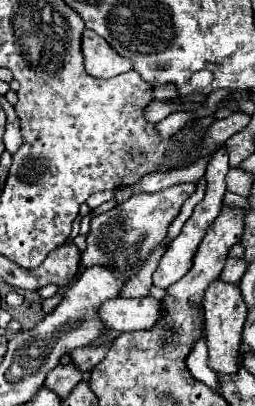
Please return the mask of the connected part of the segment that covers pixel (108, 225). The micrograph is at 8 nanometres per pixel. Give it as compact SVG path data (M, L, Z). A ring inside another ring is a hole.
M176 184L154 194L134 194L130 200L118 204L116 208L102 212L90 220L90 232L86 236L86 250L82 252L82 266L104 266L108 270L118 270L126 280L134 278L148 256L166 238L168 226L178 216L184 200L194 194L196 184ZM130 258L136 262L132 264Z

